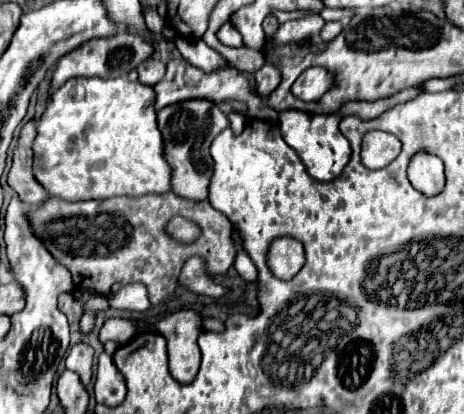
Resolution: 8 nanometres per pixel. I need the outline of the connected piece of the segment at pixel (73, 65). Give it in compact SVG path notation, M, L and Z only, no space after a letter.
M121 31L115 37L109 39L93 39L81 45L79 49L73 49L65 57L59 59L57 69L51 79L51 93L57 91L67 79L71 77L101 77L101 79L115 79L115 77L127 77L127 73L135 67L139 67L141 61L153 55L153 45L143 41L139 35L131 31Z

